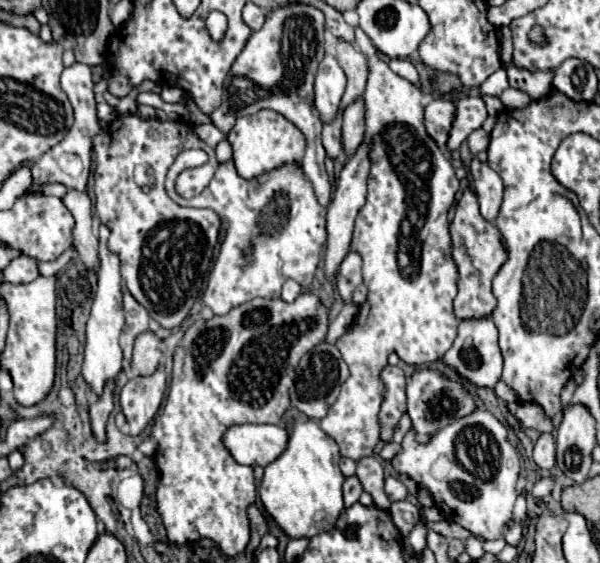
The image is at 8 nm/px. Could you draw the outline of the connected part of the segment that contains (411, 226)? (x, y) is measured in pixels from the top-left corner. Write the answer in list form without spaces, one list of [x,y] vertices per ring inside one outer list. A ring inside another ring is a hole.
[[[355,28],[355,44],[359,44],[359,50],[365,54],[369,68],[363,104],[367,110],[365,142],[369,142],[371,148],[371,170],[367,202],[355,220],[351,250],[363,258],[363,284],[369,294],[349,332],[335,342],[351,374],[319,426],[339,444],[341,456],[357,462],[359,458],[371,456],[381,442],[379,406],[383,404],[383,382],[379,382],[379,370],[387,366],[389,354],[395,352],[411,366],[429,366],[443,358],[457,336],[459,320],[453,316],[457,268],[451,258],[447,212],[455,202],[459,180],[455,178],[449,158],[423,126],[423,92],[409,80],[397,76],[389,64],[379,58],[379,52],[361,28]],[[393,124],[407,124],[413,142],[389,142],[385,130]],[[403,218],[405,236],[401,236]]]

